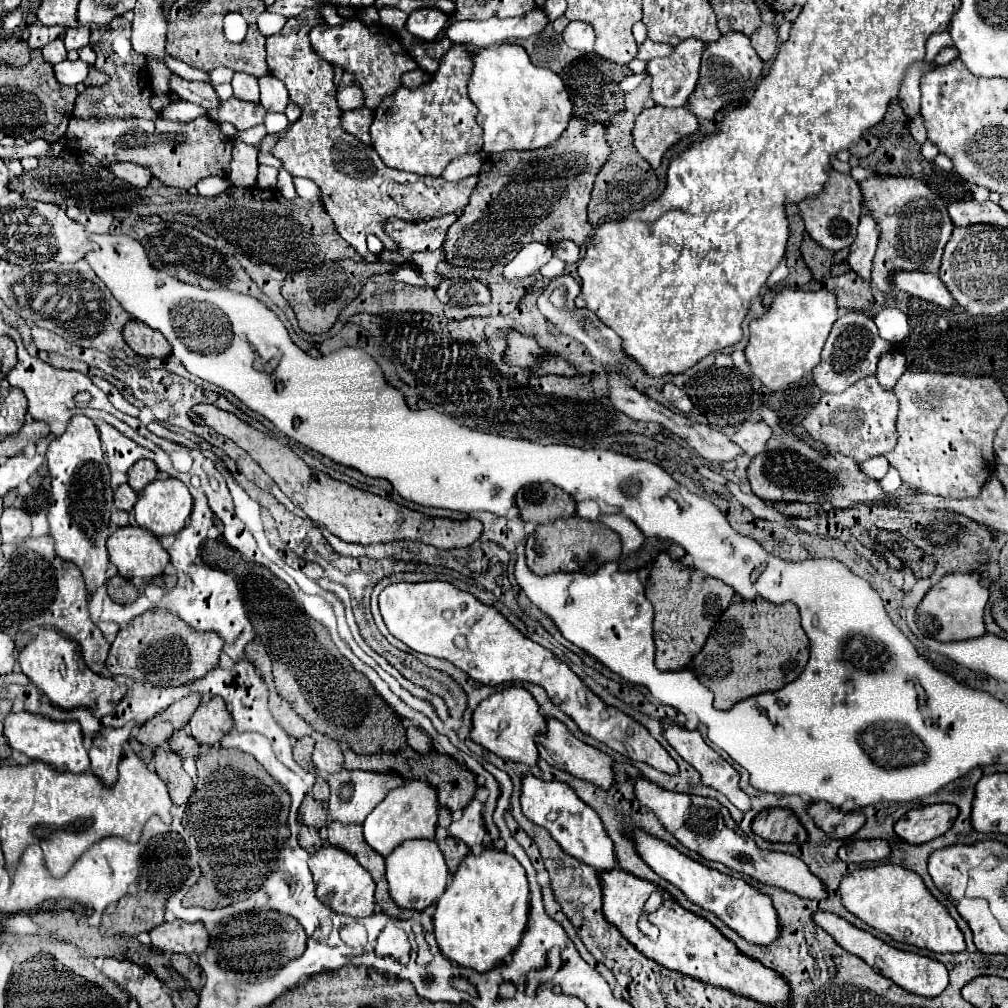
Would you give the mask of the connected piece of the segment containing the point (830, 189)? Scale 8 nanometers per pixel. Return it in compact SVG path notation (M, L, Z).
M829 170L829 180L821 194L815 198L807 198L805 202L797 204L799 214L803 218L807 234L825 246L827 250L841 250L849 248L857 236L857 224L861 216L861 190L859 184L849 174L841 174L837 170Z

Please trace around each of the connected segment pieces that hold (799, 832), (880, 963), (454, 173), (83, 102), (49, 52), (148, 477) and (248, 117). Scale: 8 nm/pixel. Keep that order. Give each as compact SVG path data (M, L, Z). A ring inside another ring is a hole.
M767 808L761 810L753 822L751 830L769 842L805 842L807 832L791 810Z
M817 910L817 912L813 914L813 922L815 922L819 928L823 928L829 936L833 936L833 940L835 940L843 950L847 950L849 954L861 958L867 966L871 966L873 970L877 970L877 972L883 974L885 978L893 980L897 986L901 986L903 990L907 990L907 992L911 992L911 994L917 994L917 996L923 996L923 998L933 998L933 996L939 996L939 994L949 986L947 968L945 968L941 962L937 962L937 960L931 960L931 958L927 958L927 956L919 956L919 954L913 954L913 952L897 950L897 948L885 944L883 940L875 938L873 934L855 928L853 924L849 924L847 920L843 920L843 918L837 916L837 914L831 914L831 912Z
M471 154L471 156L461 156L461 158L455 158L453 162L449 162L449 166L443 170L441 178L443 180L449 180L449 182L459 182L461 178L469 178L469 176L475 176L479 174L481 170L481 154Z
M93 28L91 34L91 48L97 54L97 62L95 68L109 74L109 82L105 86L91 86L87 88L83 94L79 94L77 102L75 102L75 110L73 116L75 118L129 118L129 116L137 116L137 118L157 118L157 112L151 108L151 86L149 86L149 74L147 74L147 64L145 58L141 58L141 54L137 54L131 48L131 30L129 28L119 28L119 30L101 30L101 28Z
M63 40L49 42L49 44L43 48L43 58L45 58L45 62L49 62L49 64L59 64L59 62L67 60L67 50L65 50L65 46L63 46Z
M139 460L135 462L131 468L129 468L129 486L135 490L135 492L141 492L149 482L155 480L155 474L157 474L157 466L155 462L151 460Z
M229 98L229 100L221 102L221 106L217 106L217 110L209 110L207 114L215 122L229 122L237 130L247 130L247 128L263 122L265 108L261 104Z

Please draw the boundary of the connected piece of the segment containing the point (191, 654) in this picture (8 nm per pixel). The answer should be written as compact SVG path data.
M149 610L137 616L127 628L119 630L111 644L107 670L113 676L127 676L133 682L149 682L153 686L183 686L203 678L219 664L223 638L217 632L197 632L181 618L167 610Z

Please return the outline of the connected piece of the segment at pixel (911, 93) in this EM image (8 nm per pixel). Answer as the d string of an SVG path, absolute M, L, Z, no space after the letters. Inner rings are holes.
M915 62L915 64L907 70L907 74L905 74L905 78L903 78L899 98L901 98L901 106L903 106L905 114L911 116L911 118L919 112L919 100L921 100L919 80L921 80L921 76L923 76L925 72L929 72L931 68L933 68L933 64L927 64L927 66L925 66L923 62Z

